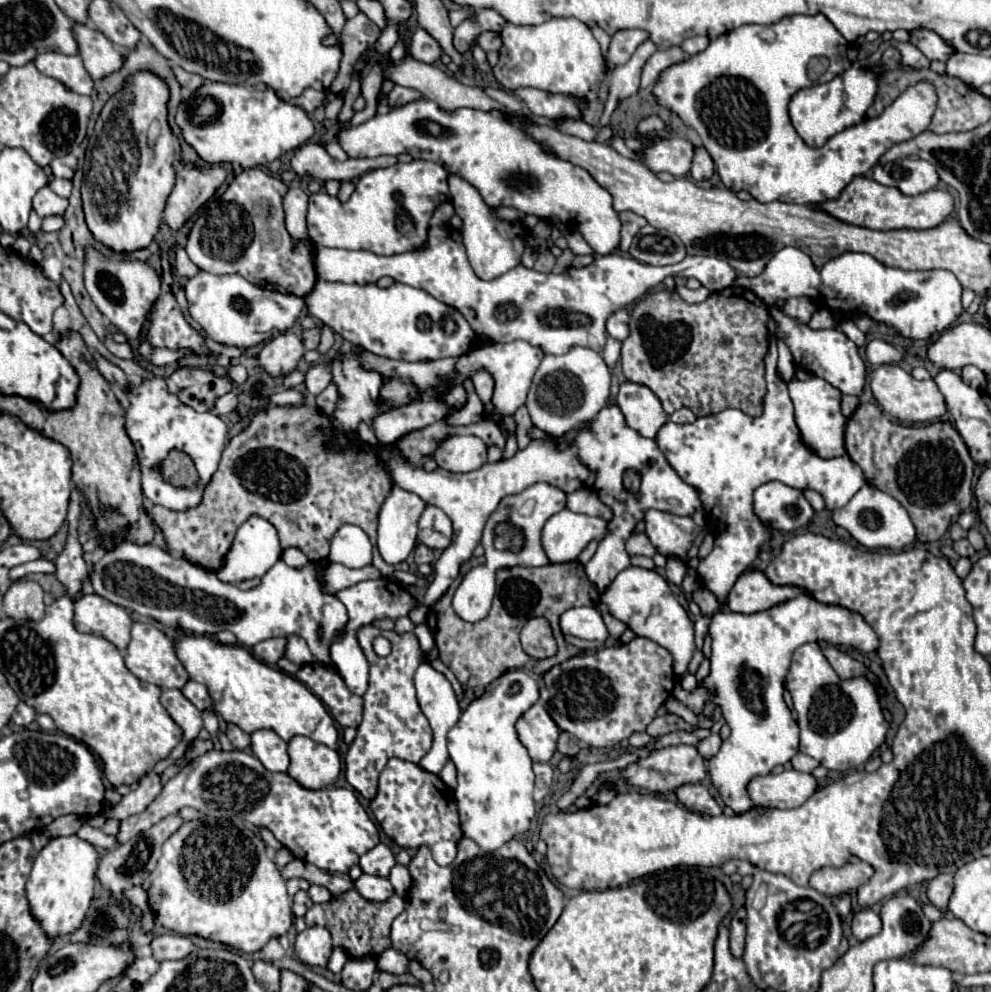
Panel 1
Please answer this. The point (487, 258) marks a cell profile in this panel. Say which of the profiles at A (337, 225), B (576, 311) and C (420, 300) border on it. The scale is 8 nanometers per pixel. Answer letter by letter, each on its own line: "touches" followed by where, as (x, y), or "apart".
A: touches (448, 187)
B: touches (473, 268)
C: apart

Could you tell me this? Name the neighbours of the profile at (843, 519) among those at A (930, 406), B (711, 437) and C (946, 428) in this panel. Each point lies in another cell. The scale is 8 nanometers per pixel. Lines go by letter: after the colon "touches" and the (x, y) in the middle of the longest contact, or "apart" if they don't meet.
A: apart
B: touches (851, 497)
C: touches (899, 503)

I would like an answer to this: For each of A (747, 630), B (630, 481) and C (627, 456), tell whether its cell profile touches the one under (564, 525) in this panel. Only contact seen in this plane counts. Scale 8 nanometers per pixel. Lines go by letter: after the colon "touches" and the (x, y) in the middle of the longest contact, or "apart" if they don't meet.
A: apart
B: apart
C: touches (606, 531)

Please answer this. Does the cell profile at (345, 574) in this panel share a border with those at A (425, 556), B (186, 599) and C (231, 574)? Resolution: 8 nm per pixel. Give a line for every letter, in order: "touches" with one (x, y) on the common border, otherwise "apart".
A: apart
B: touches (324, 581)
C: apart

